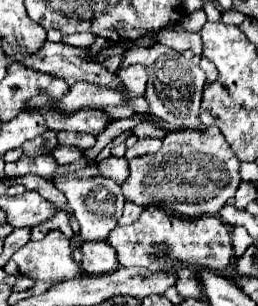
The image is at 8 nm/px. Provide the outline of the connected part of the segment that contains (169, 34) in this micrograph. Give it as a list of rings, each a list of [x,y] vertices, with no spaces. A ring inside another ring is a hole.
[[[173,25],[173,27],[161,29],[161,31],[157,33],[157,41],[161,41],[163,45],[167,45],[167,47],[171,47],[171,49],[175,49],[175,51],[185,51],[185,49],[189,49],[189,51],[193,51],[195,55],[201,55],[201,51],[203,51],[201,37],[199,37],[197,33],[191,35],[191,33],[183,31],[181,25]]]

